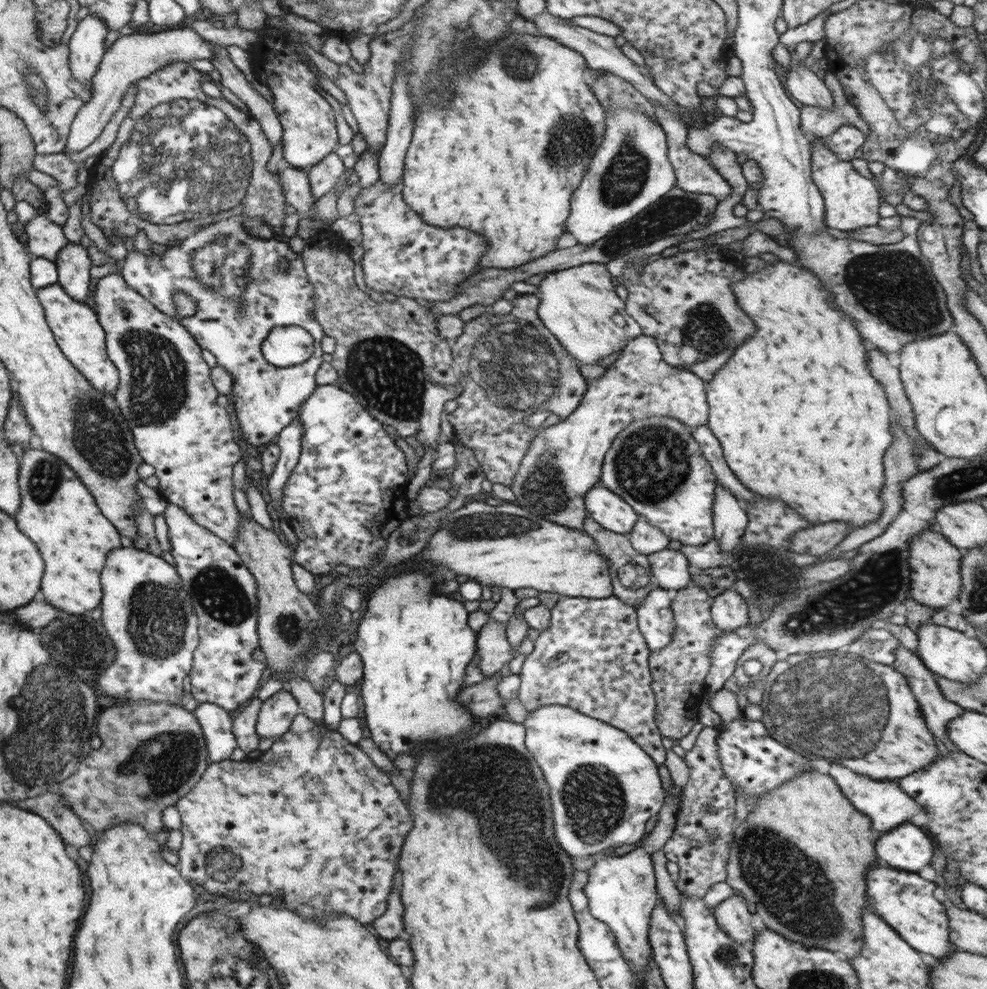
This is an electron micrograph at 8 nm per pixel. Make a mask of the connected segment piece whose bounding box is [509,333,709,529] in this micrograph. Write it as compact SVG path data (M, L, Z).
M644 333L628 341L618 351L618 359L604 372L604 376L587 386L586 394L574 412L558 424L542 428L536 436L533 436L520 461L518 472L509 486L516 497L515 504L531 514L564 525L566 528L582 529L584 519L588 516L585 510L586 493L600 483L604 457L616 436L628 425L651 416L676 418L692 430L708 424L707 383L688 368L667 364L657 340Z

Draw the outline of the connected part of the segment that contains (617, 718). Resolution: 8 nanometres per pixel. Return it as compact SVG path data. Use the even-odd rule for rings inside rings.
M613 594L603 599L590 599L584 597L563 597L560 598L557 604L551 609L551 617L549 620L549 625L547 629L544 629L536 638L533 643L534 650L530 653L520 671L520 690L519 699L522 704L526 707L529 712L535 711L537 708L542 706L550 706L551 704L558 704L562 706L567 706L568 708L573 708L586 716L591 716L596 720L601 720L602 722L611 724L620 730L628 733L628 736L632 737L632 740L647 752L658 765L662 765L666 762L667 751L662 746L662 733L660 732L660 727L656 722L655 712L656 712L656 701L655 696L651 687L652 675L649 669L649 654L648 646L646 646L645 638L640 632L637 623L637 611L632 605L629 605L626 601L620 600L620 597L614 596Z

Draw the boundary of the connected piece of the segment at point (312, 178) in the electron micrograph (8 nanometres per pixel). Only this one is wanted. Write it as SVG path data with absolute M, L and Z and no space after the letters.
M335 151L327 154L316 166L306 170L313 196L319 199L330 192L344 171L344 163Z

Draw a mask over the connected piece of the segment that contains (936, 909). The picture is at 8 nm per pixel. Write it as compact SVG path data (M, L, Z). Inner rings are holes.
M881 862L868 870L866 887L868 887L866 898L869 908L912 948L918 952L930 954L938 961L957 950L949 939L948 915L944 913L943 904L940 904L939 899L934 895L935 882L924 880L914 872L896 870Z

